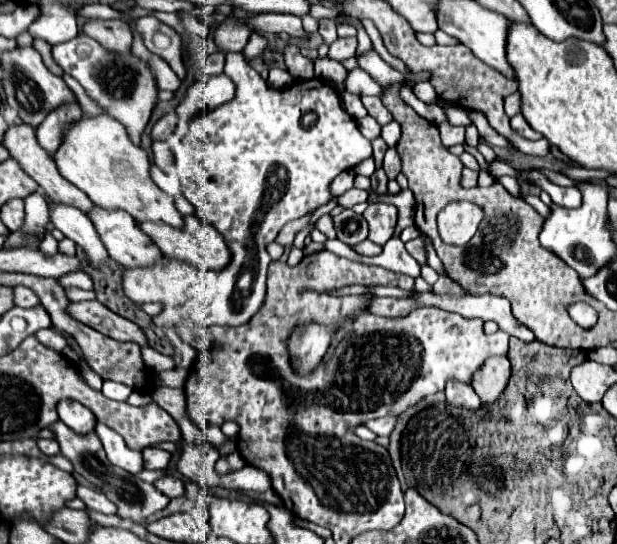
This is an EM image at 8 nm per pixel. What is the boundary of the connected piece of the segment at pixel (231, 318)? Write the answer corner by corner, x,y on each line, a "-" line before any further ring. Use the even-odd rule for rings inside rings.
228,52
226,54
225,66
223,72
235,82
237,86
237,94
235,98
229,102
229,104
223,104
223,108
217,108
213,112
205,112
201,116
197,116
191,124
191,130
189,130
189,136
191,136
191,144
189,144
189,156
191,156
191,162
181,166
183,174
179,174
179,180
181,180
181,188
183,188
183,196
195,206
197,210
197,216
203,218
209,226
217,228
217,232
223,234
233,258
231,258
231,264
221,270
221,272
207,272
207,310
205,310
205,320
201,322
203,326
241,326
241,324
247,324
247,320
259,312
261,304
265,302
265,276
267,276
267,266
271,262
267,250
265,250
265,244
275,240
279,230
289,222
289,220
295,220
295,218
301,218
303,214
327,204
331,200
331,194
329,194
329,184
331,180
341,174
343,170
351,170
355,168
361,160
369,158
371,156
371,142
359,132
357,128
357,122
343,110
341,106
341,94
339,90
329,90
329,88
323,88
323,82
319,82
317,78
311,78
311,80
299,80
295,84
291,84
287,90
277,90
277,88
269,88
263,78
251,68
248,62
245,60
242,53
-
277,168
283,168
283,178
279,180
277,176

